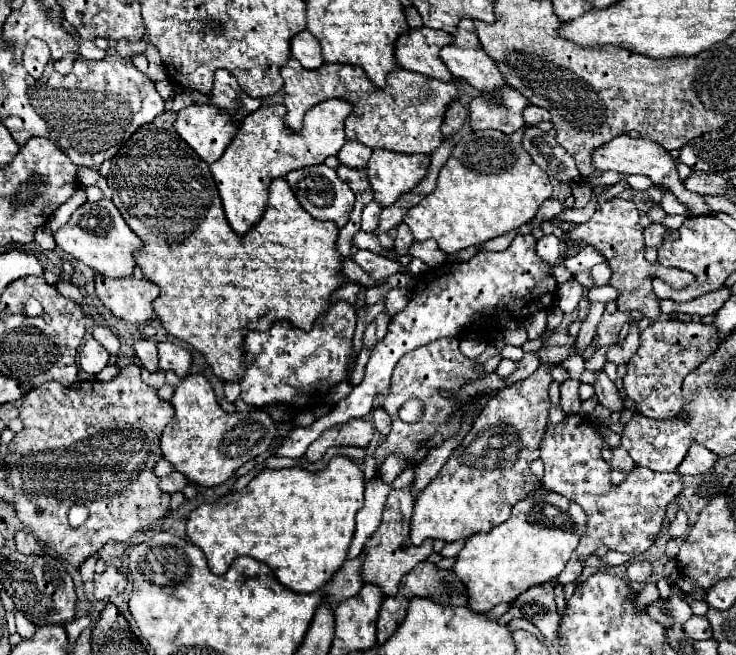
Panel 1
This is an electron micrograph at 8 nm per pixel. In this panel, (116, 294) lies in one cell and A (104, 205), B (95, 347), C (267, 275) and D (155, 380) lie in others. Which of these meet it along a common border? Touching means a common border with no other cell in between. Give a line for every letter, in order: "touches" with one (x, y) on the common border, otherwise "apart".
A: touches (113, 278)
B: apart
C: touches (156, 297)
D: apart

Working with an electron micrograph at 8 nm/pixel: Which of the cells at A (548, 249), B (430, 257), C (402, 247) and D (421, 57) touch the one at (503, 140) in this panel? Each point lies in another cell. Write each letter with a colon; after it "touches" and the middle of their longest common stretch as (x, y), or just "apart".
A: apart
B: touches (436, 244)
C: touches (409, 230)
D: apart

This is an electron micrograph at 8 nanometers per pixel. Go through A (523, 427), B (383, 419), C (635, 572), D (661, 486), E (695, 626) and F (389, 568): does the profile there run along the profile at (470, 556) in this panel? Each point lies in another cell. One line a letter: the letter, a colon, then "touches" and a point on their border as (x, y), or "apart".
A: touches (507, 518)
B: apart
C: apart
D: touches (585, 522)
E: apart
F: apart

